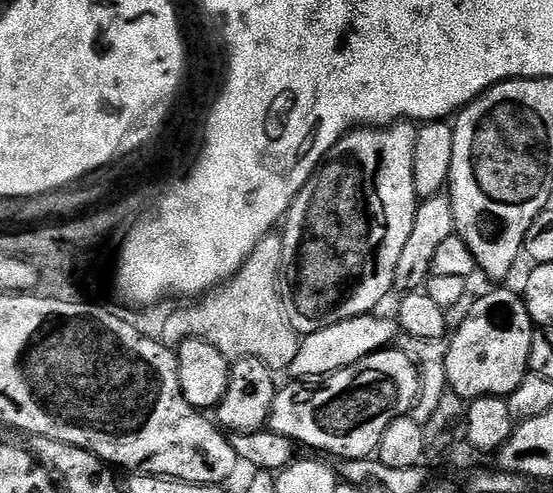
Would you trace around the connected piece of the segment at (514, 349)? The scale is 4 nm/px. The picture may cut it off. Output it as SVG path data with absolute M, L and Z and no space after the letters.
M490 290L483 298L471 301L470 315L448 338L449 393L465 400L496 396L506 398L530 369L532 340L536 333L534 321L528 316L526 301L515 290Z

